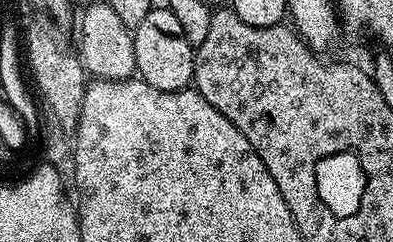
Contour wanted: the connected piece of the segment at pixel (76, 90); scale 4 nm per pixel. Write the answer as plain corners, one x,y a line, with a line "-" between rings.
38,17
29,25
27,37
24,36
25,59
33,73
52,115
67,133
74,132
82,110
83,95
87,84
87,74
81,64
80,56
74,52
54,20
47,17

